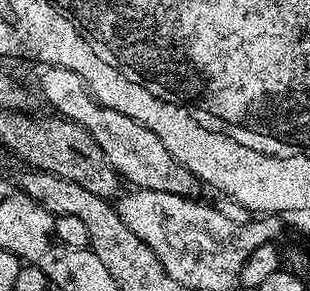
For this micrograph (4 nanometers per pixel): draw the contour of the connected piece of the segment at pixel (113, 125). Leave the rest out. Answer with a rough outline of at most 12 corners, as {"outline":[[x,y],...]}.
{"outline":[[47,67],[52,112],[84,127],[132,188],[188,197],[199,178],[153,129],[101,105],[78,71]]}

